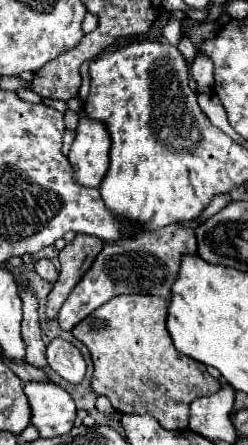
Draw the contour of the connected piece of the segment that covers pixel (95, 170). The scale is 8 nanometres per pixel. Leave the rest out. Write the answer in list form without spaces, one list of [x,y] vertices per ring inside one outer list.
[[[81,115],[69,153],[77,183],[83,183],[85,187],[99,187],[109,169],[109,149],[111,137],[105,123]]]

